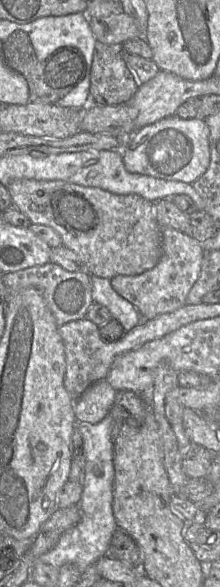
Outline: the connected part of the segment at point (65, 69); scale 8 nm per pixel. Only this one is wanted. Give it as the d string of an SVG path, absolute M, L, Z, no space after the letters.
M32 47L26 56L20 56L18 73L22 71L29 78L29 102L55 104L83 79L85 67L78 55L62 50L44 60L36 57Z

